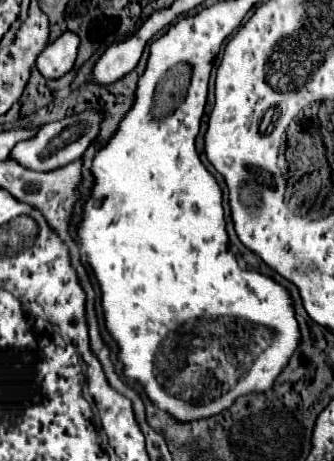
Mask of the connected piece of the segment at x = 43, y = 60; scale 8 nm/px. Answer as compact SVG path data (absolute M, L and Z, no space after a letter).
M63 32L53 44L49 44L37 58L37 70L45 78L61 78L75 66L75 56L79 52L79 36L73 32Z

